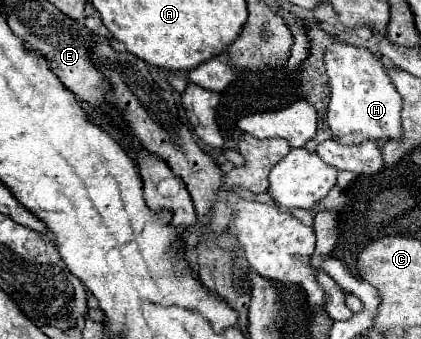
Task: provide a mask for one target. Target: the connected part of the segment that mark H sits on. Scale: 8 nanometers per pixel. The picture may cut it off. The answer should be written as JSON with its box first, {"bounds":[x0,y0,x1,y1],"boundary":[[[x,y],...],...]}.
{"bounds":[324,41,402,145],"boundary":[[[332,41],[324,53],[324,67],[330,81],[330,105],[328,105],[328,127],[342,145],[358,145],[366,139],[398,139],[402,131],[400,113],[402,97],[398,95],[384,59],[366,47]]]}

